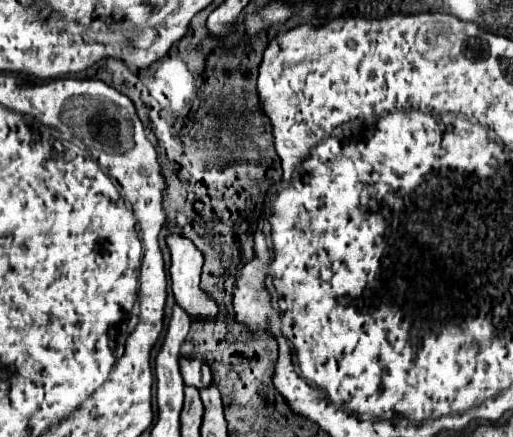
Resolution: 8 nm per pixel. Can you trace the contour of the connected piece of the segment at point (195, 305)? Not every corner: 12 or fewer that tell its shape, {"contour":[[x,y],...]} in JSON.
{"contour":[[168,237],[172,291],[192,319],[212,319],[218,305],[200,283],[202,253]]}

